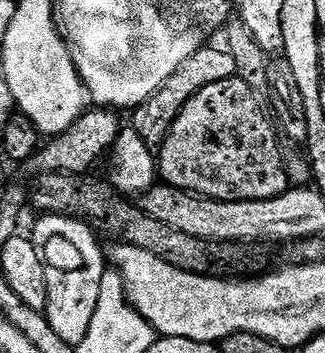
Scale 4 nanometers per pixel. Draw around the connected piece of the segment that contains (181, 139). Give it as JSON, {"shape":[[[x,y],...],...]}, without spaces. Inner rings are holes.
{"shape":[[[236,76],[219,80],[215,84],[207,84],[207,88],[191,96],[191,100],[187,100],[187,104],[173,121],[167,140],[159,148],[160,181],[164,185],[220,202],[267,200],[290,189],[291,183],[285,175],[283,149],[281,150],[280,144],[277,143],[278,131],[266,107],[264,110],[257,98],[260,98],[258,91],[252,90],[242,78]]]}

